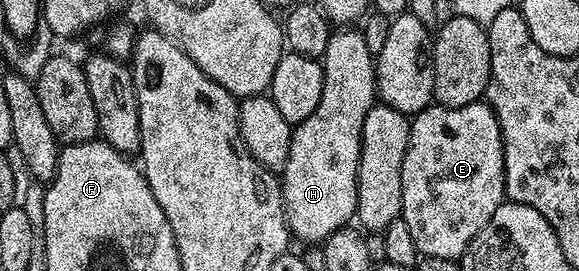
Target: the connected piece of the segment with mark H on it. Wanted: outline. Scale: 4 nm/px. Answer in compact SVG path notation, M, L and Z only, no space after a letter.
M342 27L331 32L328 47L320 58L324 71L324 91L320 91L320 103L316 111L299 125L293 126L292 147L288 151L288 163L280 175L282 205L286 209L286 225L291 234L302 243L322 243L336 230L349 226L358 211L358 164L364 119L376 104L378 79L376 57L368 51L364 35L357 28Z

